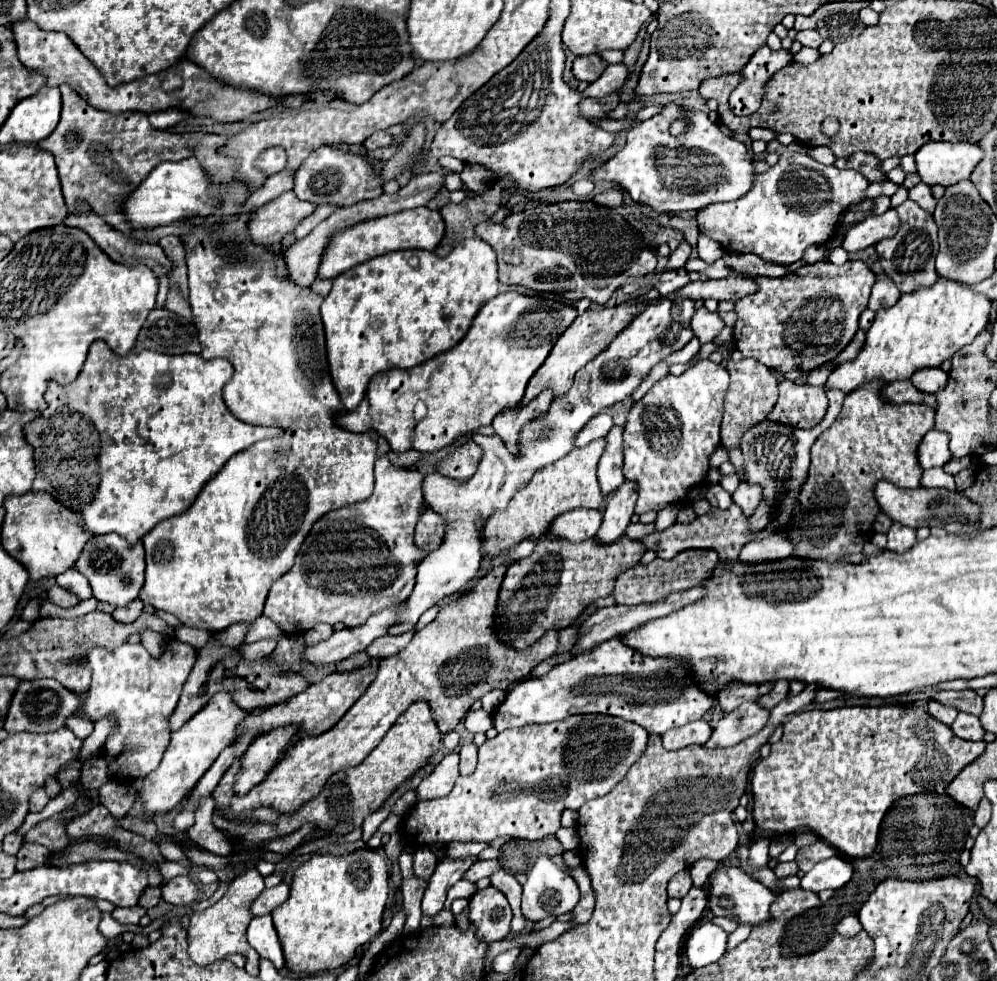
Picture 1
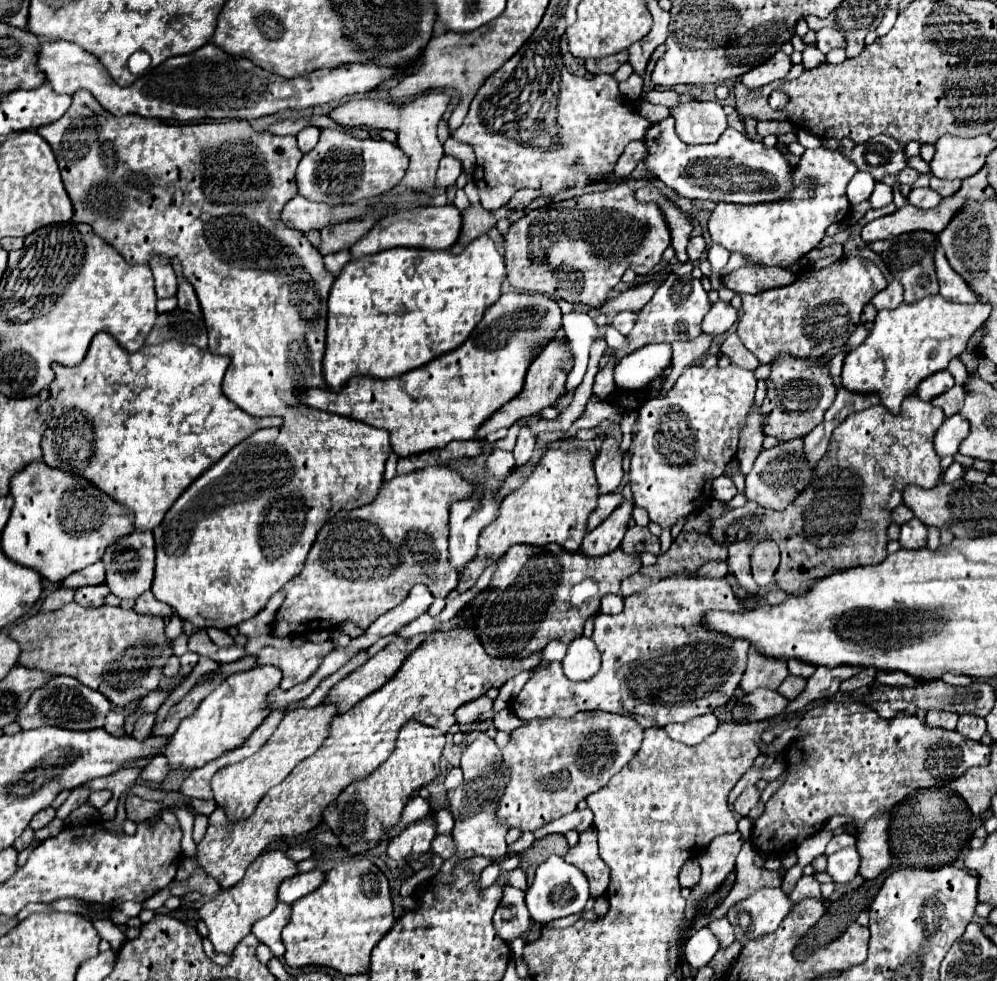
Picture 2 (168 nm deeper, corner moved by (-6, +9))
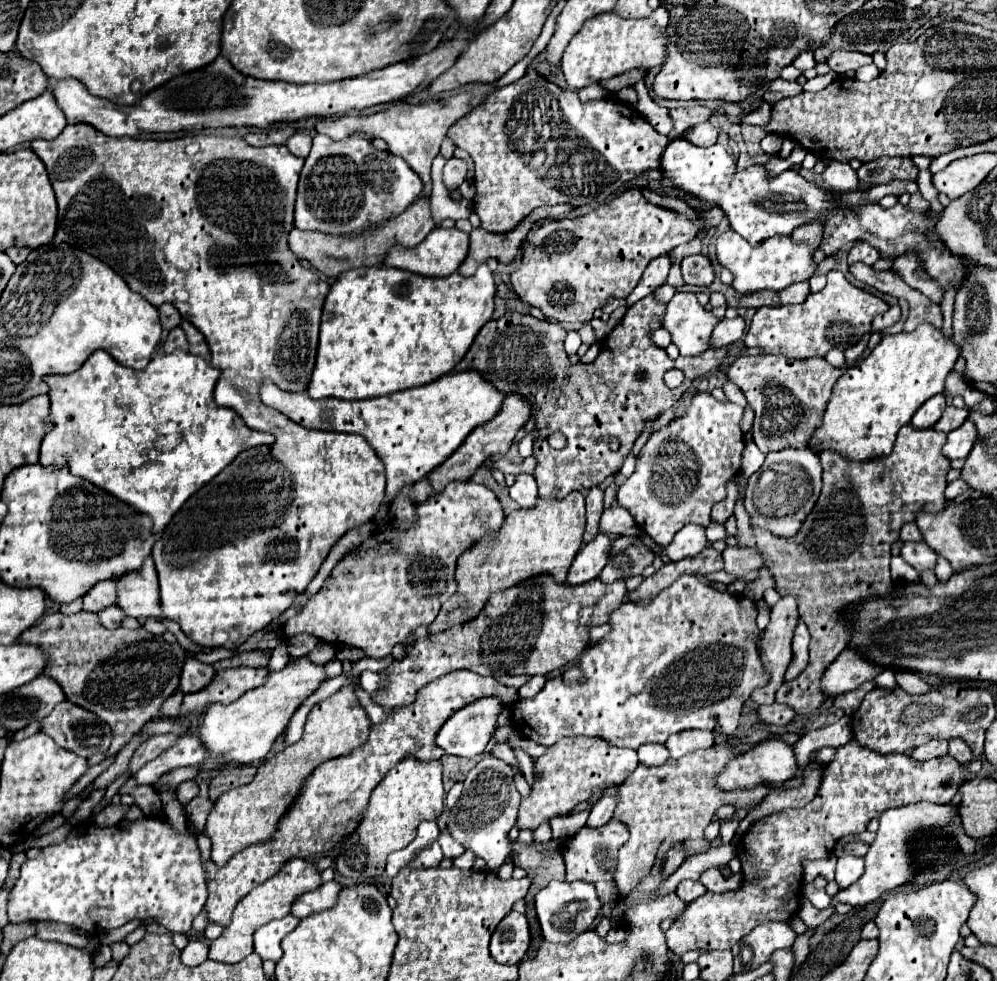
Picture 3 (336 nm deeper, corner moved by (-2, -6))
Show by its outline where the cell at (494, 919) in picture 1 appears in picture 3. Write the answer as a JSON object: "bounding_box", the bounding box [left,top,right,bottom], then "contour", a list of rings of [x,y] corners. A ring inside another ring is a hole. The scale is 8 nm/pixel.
{"bounding_box":[491,912,531,964],"contour":[[[509,912],[491,936],[491,956],[499,964],[519,964],[529,950],[531,934],[527,918],[519,912]]]}

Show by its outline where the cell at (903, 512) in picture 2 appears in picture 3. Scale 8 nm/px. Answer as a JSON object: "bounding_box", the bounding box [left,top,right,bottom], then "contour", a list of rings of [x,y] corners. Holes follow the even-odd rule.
{"bounding_box":[901,522,923,542],"contour":[[[907,522],[901,528],[901,540],[903,542],[921,542],[923,540],[923,536],[921,536],[921,532],[919,532],[919,528],[917,528],[915,522]]]}

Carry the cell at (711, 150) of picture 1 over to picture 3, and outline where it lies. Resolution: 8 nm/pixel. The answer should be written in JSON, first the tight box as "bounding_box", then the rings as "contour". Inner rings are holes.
{"bounding_box":[661,138,967,290],"contour":[[[683,138],[671,140],[661,158],[661,170],[663,178],[675,182],[675,188],[697,196],[703,202],[717,204],[729,218],[733,230],[739,232],[749,244],[761,244],[775,234],[791,236],[795,228],[809,224],[813,218],[819,218],[823,220],[823,240],[819,244],[819,250],[823,250],[825,256],[833,256],[845,244],[861,240],[877,248],[881,258],[899,258],[907,252],[917,252],[921,256],[923,270],[935,282],[939,282],[943,290],[949,286],[957,290],[967,280],[967,266],[963,258],[951,254],[935,232],[935,224],[941,212],[933,214],[931,210],[911,210],[899,202],[891,208],[883,208],[879,204],[859,204],[857,208],[837,206],[837,194],[825,192],[823,188],[807,182],[795,170],[787,170],[779,176],[769,178],[765,174],[765,168],[761,164],[755,164],[737,172],[735,162],[721,144],[699,148]]]}

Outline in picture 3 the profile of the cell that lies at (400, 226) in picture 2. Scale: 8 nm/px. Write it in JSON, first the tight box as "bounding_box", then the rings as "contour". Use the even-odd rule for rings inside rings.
{"bounding_box":[385,228,469,276],"contour":[[[435,228],[419,246],[415,248],[391,248],[389,256],[385,258],[385,266],[395,266],[401,270],[409,270],[423,276],[449,276],[457,272],[459,264],[465,260],[469,248],[469,234],[457,230],[457,228]]]}

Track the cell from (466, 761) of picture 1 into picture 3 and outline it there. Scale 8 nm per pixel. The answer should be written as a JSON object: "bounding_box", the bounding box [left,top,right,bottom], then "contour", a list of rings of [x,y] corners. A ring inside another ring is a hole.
{"bounding_box":[447,754,519,868],"contour":[[[487,754],[483,760],[467,774],[465,788],[449,812],[447,828],[451,836],[465,846],[465,850],[473,850],[479,858],[485,860],[487,868],[499,868],[511,854],[511,840],[509,830],[515,826],[517,812],[519,812],[519,792],[513,784],[513,770],[503,760]]]}

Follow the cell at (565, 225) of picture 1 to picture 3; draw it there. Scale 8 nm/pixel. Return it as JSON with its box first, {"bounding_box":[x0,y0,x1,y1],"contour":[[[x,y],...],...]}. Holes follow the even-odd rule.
{"bounding_box":[511,188,701,324],"contour":[[[629,188],[621,196],[613,198],[609,204],[603,204],[593,210],[591,214],[577,216],[571,220],[555,220],[533,228],[525,238],[523,260],[511,274],[511,284],[515,288],[515,294],[523,302],[539,308],[547,320],[589,324],[593,320],[593,312],[597,308],[603,308],[609,298],[627,298],[631,294],[643,270],[653,258],[667,254],[675,246],[697,238],[701,232],[701,218],[687,220],[679,212],[649,204],[639,188]]]}

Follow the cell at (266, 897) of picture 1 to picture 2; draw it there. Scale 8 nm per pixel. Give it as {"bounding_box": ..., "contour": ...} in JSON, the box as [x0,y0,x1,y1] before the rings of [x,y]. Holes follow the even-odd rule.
{"bounding_box":[279,869,323,905],"contour":[[[313,869],[309,873],[297,873],[295,877],[289,877],[279,885],[279,901],[291,905],[293,901],[301,899],[303,895],[311,893],[315,887],[319,887],[323,881],[323,871]]]}

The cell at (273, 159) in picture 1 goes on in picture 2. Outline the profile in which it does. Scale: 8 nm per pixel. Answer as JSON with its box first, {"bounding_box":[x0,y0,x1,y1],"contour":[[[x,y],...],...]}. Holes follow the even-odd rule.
{"bounding_box":[37,91,391,629],"contour":[[[77,91],[73,95],[73,103],[65,117],[51,125],[43,125],[37,129],[37,133],[51,145],[63,185],[73,201],[75,223],[89,223],[93,231],[103,237],[109,245],[113,245],[129,263],[149,263],[149,259],[155,253],[163,253],[169,259],[177,257],[183,265],[183,273],[187,281],[193,285],[197,299],[201,303],[205,327],[209,333],[209,351],[215,355],[227,355],[231,357],[231,365],[225,373],[223,379],[223,393],[227,399],[231,399],[237,407],[247,411],[253,416],[278,416],[283,417],[283,425],[287,429],[277,427],[277,429],[261,429],[255,431],[251,437],[241,441],[233,451],[229,451],[225,457],[221,457],[203,477],[195,479],[193,485],[173,503],[173,507],[167,511],[165,519],[161,525],[153,531],[155,535],[155,549],[157,549],[157,561],[155,561],[155,579],[153,579],[153,595],[171,605],[173,611],[185,619],[191,621],[195,627],[207,629],[207,627],[217,627],[217,629],[229,629],[239,625],[241,621],[247,621],[255,617],[269,601],[273,593],[277,593],[287,581],[291,581],[305,563],[305,557],[315,541],[317,531],[323,527],[327,519],[331,519],[339,509],[355,509],[361,505],[367,505],[375,499],[379,485],[383,481],[383,471],[385,471],[385,461],[391,451],[389,445],[389,433],[377,427],[371,427],[361,421],[353,421],[341,415],[331,415],[327,411],[317,411],[311,409],[301,401],[301,393],[307,387],[327,387],[325,377],[323,377],[323,355],[325,355],[325,325],[327,325],[327,295],[333,285],[333,275],[325,271],[323,267],[323,257],[317,253],[317,249],[303,237],[301,231],[289,229],[287,225],[281,223],[279,213],[283,205],[297,195],[297,181],[295,181],[295,171],[301,161],[301,151],[297,147],[297,141],[293,135],[281,137],[273,133],[257,133],[247,121],[225,121],[225,123],[201,123],[201,125],[165,125],[159,119],[147,119],[139,115],[125,115],[121,121],[115,121],[111,113],[107,113],[91,93],[87,91]],[[109,117],[109,119],[107,119]],[[261,257],[261,263],[257,263]],[[249,449],[249,455],[247,455]],[[241,457],[245,457],[247,467],[241,467]],[[277,473],[277,475],[275,475]]]}

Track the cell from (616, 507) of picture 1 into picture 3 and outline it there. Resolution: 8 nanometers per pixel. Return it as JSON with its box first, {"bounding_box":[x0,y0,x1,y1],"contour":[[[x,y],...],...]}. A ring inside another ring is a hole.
{"bounding_box":[567,534,611,586],"contour":[[[599,534],[593,542],[583,546],[569,568],[567,584],[575,586],[575,584],[583,584],[597,578],[603,566],[607,564],[609,548],[611,548],[611,538],[607,534]]]}

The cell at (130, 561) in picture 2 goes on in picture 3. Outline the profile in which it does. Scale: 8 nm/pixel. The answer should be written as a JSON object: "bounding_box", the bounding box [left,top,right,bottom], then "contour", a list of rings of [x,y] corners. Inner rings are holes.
{"bounding_box":[117,556,161,620],"contour":[[[149,556],[139,572],[117,578],[117,606],[137,620],[161,618],[159,582],[153,558]]]}

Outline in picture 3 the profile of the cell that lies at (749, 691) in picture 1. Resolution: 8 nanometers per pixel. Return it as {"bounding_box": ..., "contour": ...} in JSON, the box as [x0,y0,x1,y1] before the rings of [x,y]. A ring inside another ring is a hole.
{"bounding_box":[751,596,799,704],"contour":[[[791,596],[781,598],[771,610],[771,622],[763,632],[761,660],[767,674],[771,676],[765,688],[753,692],[751,700],[757,704],[773,704],[775,692],[783,684],[783,674],[791,662],[791,638],[799,622],[797,600]]]}

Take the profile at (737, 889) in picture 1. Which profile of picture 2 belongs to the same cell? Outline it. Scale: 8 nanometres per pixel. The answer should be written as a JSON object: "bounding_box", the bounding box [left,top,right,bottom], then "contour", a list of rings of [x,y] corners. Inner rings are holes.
{"bounding_box":[727,887,793,943],"contour":[[[763,887],[745,901],[739,901],[739,907],[731,907],[727,919],[735,929],[735,937],[741,943],[747,943],[775,931],[791,911],[791,905],[793,901],[781,889]]]}

